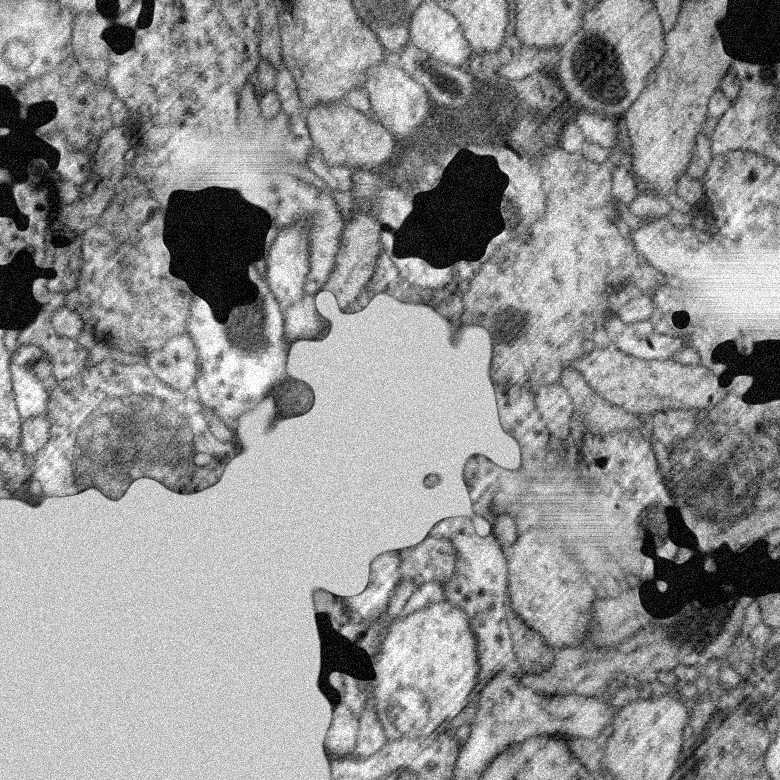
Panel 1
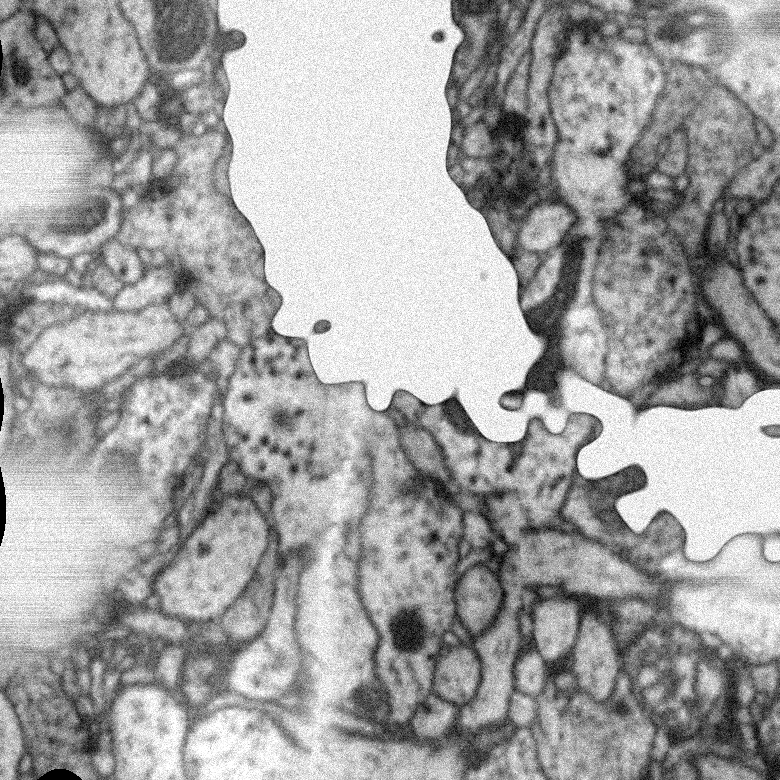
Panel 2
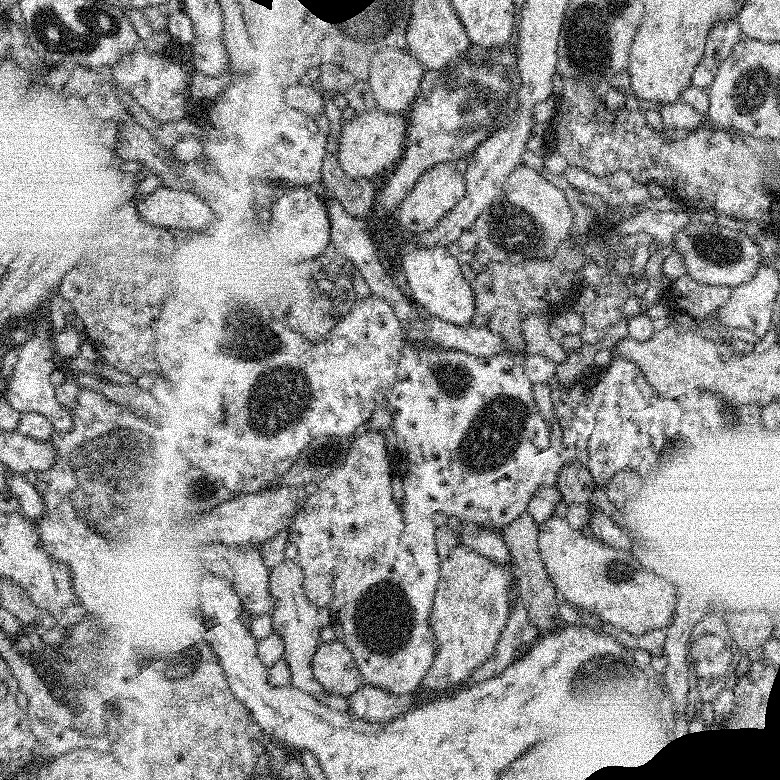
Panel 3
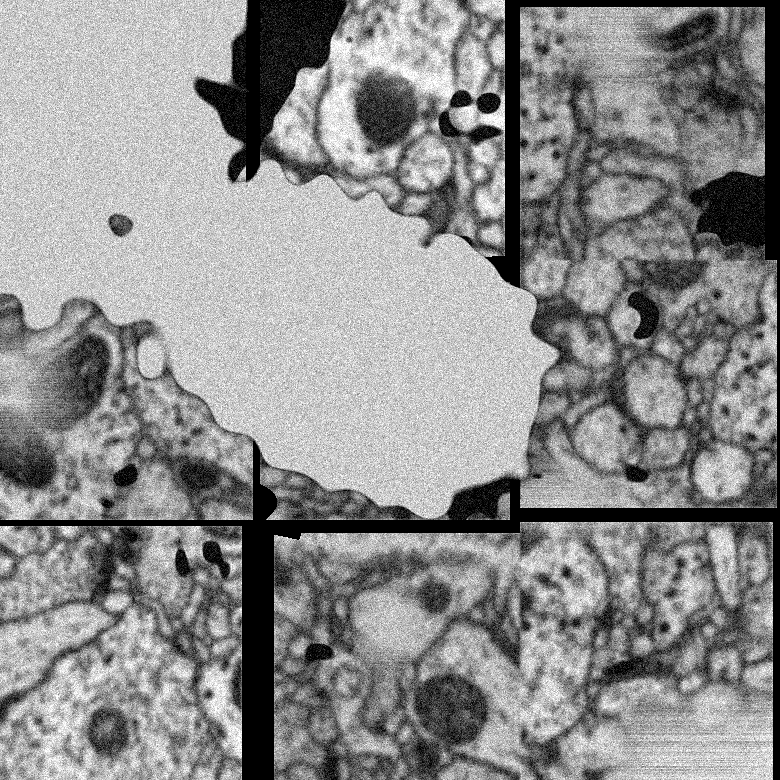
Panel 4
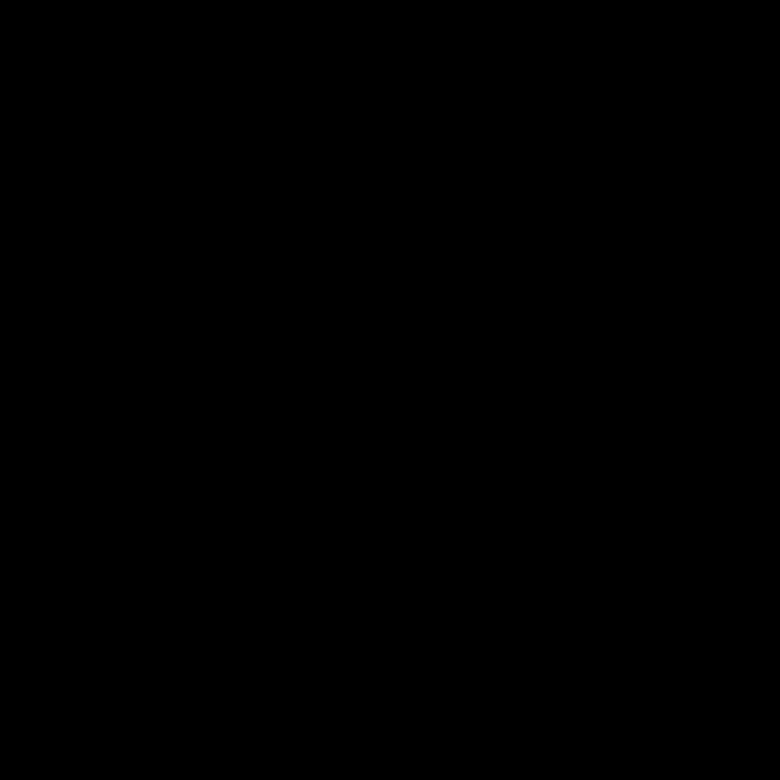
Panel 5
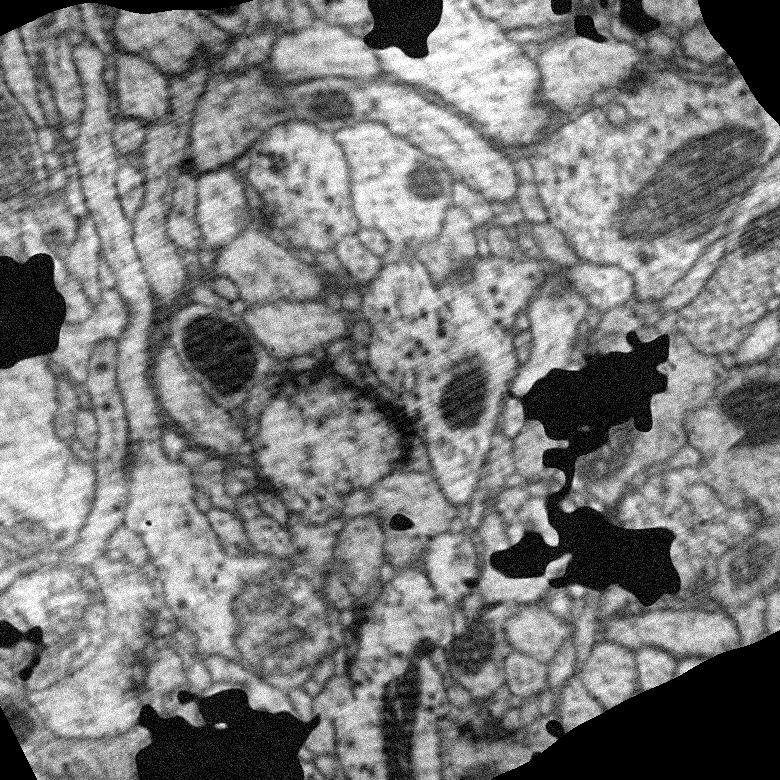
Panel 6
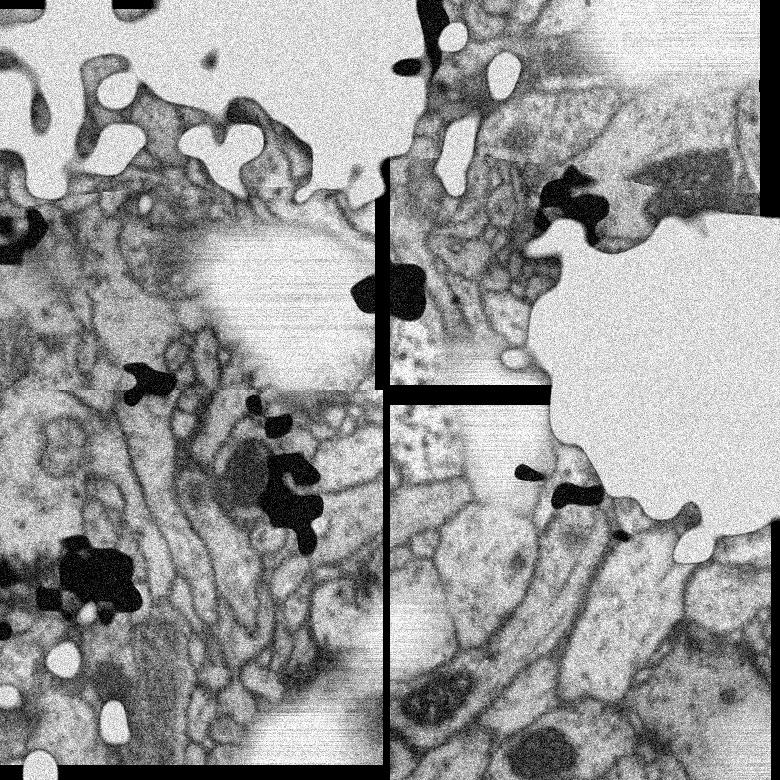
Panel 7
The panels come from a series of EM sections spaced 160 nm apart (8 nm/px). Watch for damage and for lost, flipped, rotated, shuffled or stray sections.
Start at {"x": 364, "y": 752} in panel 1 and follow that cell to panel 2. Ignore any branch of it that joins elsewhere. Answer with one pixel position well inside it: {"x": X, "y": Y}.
{"x": 410, "y": 537}

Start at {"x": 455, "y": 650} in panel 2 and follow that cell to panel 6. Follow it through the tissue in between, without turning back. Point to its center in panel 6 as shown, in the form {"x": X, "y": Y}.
{"x": 236, "y": 109}

